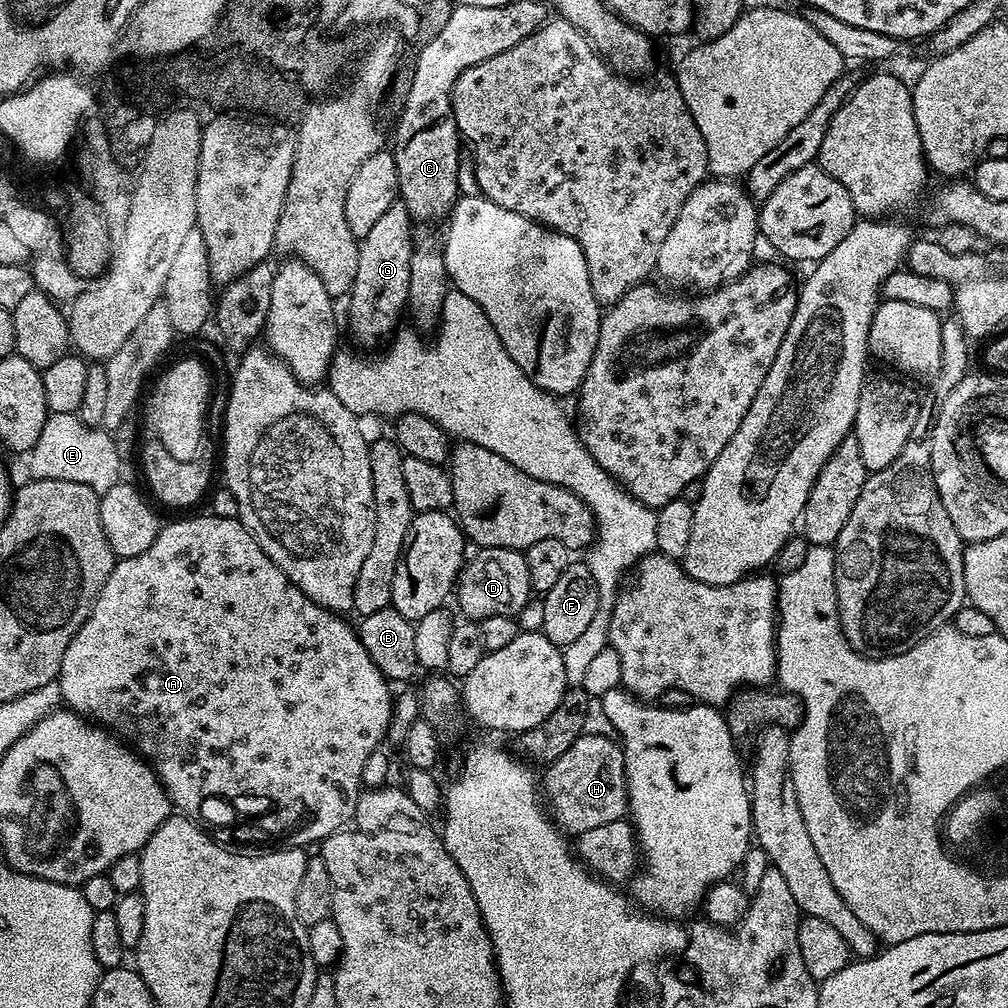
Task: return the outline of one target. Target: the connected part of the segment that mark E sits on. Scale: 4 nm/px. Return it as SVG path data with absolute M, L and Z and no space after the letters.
M49 413L38 442L27 455L27 475L33 480L53 478L59 481L82 482L84 486L89 486L103 495L122 478L120 452L113 440L113 435L103 429L86 427L77 413Z

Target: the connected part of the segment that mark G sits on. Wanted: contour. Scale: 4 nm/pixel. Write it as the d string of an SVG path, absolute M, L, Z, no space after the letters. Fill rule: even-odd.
M397 202L378 217L377 224L366 235L359 237L358 275L346 303L348 328L364 348L387 345L401 327L400 315L405 314L408 307L413 231L410 210L406 210L403 202Z

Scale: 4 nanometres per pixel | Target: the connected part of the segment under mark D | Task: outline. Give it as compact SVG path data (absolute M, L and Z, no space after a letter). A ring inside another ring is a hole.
M482 548L475 553L477 556L465 563L460 579L456 581L454 589L454 604L460 607L460 616L469 620L481 622L491 615L519 617L520 611L533 599L532 582L530 580L530 566L526 564L523 551L518 548Z

